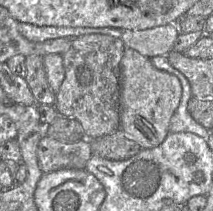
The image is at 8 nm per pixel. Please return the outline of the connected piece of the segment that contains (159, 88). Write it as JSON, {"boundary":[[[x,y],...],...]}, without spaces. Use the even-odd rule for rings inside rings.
{"boundary":[[[126,48],[120,64],[120,130],[142,149],[159,146],[169,134],[171,118],[180,104],[179,79],[157,69],[150,58]]]}

